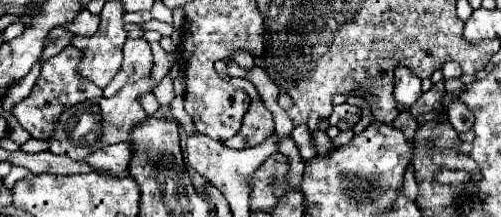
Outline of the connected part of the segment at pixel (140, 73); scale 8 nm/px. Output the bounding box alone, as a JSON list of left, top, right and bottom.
[103,38,153,98]

